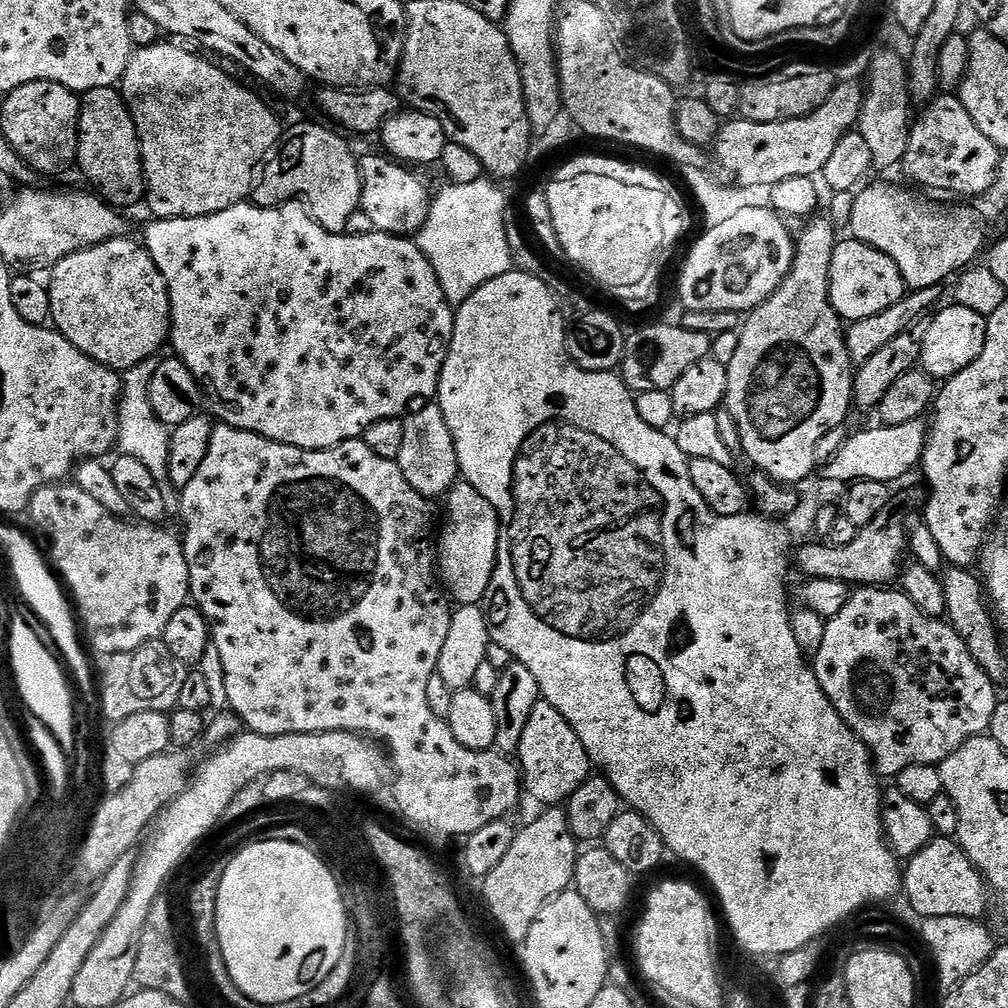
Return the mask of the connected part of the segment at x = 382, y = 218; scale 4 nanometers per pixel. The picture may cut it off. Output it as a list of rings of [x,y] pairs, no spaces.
[[[387,155],[359,157],[362,194],[359,211],[378,232],[389,232],[391,236],[412,238],[423,228],[430,205],[428,188],[415,176],[411,167],[405,166]]]

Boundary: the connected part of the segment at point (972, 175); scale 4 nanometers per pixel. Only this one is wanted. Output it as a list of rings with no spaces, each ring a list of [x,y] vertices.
[[[937,95],[921,112],[924,113],[921,116],[919,113],[912,125],[902,171],[913,180],[911,183],[917,189],[928,194],[939,194],[944,198],[983,197],[990,186],[995,184],[1001,149],[994,142],[990,142],[990,138],[986,138],[982,130],[978,130],[974,118],[970,118],[970,110],[966,110],[959,95]]]

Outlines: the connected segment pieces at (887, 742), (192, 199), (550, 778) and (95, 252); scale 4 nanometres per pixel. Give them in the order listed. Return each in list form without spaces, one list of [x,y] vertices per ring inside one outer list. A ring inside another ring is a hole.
[[[888,586],[857,587],[849,595],[848,604],[842,606],[842,610],[833,620],[827,621],[826,638],[822,638],[822,650],[818,650],[818,654],[814,657],[814,671],[826,698],[830,698],[834,710],[838,710],[840,717],[850,725],[854,734],[867,746],[868,751],[872,754],[877,773],[881,777],[888,776],[888,778],[896,777],[902,770],[906,770],[906,766],[915,764],[938,766],[943,760],[950,758],[950,754],[954,754],[954,750],[958,750],[963,744],[970,742],[970,738],[985,735],[992,727],[994,710],[998,703],[997,685],[992,683],[986,670],[982,670],[982,666],[978,666],[974,654],[970,654],[966,642],[962,642],[962,638],[952,629],[952,625],[948,623],[947,619],[922,614],[922,610],[918,610],[918,606],[914,606],[914,602],[910,602],[910,598],[903,590],[891,592],[892,590]]]
[[[167,42],[133,51],[122,81],[122,95],[140,139],[146,205],[157,220],[209,216],[245,203],[256,186],[258,169],[282,135],[275,114],[254,93],[247,92],[210,61]]]
[[[540,699],[530,710],[530,722],[526,722],[526,730],[522,734],[518,767],[522,773],[522,788],[540,803],[540,806],[563,805],[593,775],[594,765],[586,754],[586,746],[582,746],[582,738],[550,706],[550,702]]]
[[[129,238],[107,240],[93,248],[62,258],[51,269],[52,284],[47,285],[52,307],[51,323],[57,332],[69,340],[82,354],[97,360],[102,366],[117,370],[131,370],[144,360],[151,360],[170,336],[172,303],[168,287],[143,243]]]

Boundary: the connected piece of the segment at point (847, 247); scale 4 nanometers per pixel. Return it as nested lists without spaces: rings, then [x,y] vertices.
[[[855,238],[841,239],[830,262],[830,302],[841,321],[874,318],[894,306],[906,294],[906,285],[898,266],[886,254]]]

